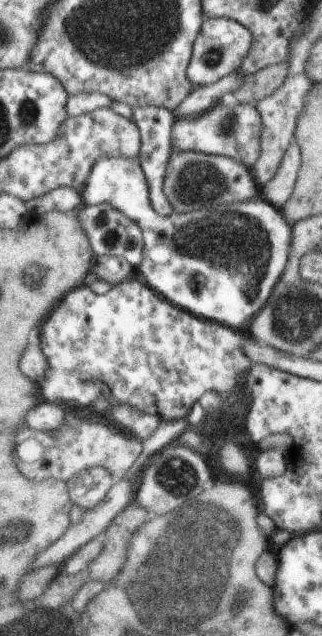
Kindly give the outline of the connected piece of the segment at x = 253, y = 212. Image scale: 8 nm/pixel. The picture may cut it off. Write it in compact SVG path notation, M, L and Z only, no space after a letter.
M104 156L95 165L90 183L82 191L82 196L86 205L109 204L142 228L145 252L138 270L157 294L198 317L220 321L246 331L253 317L267 304L287 268L293 245L294 224L290 217L268 200L258 197L228 205L202 207L185 214L175 211L163 216L151 204L149 189L140 159Z

